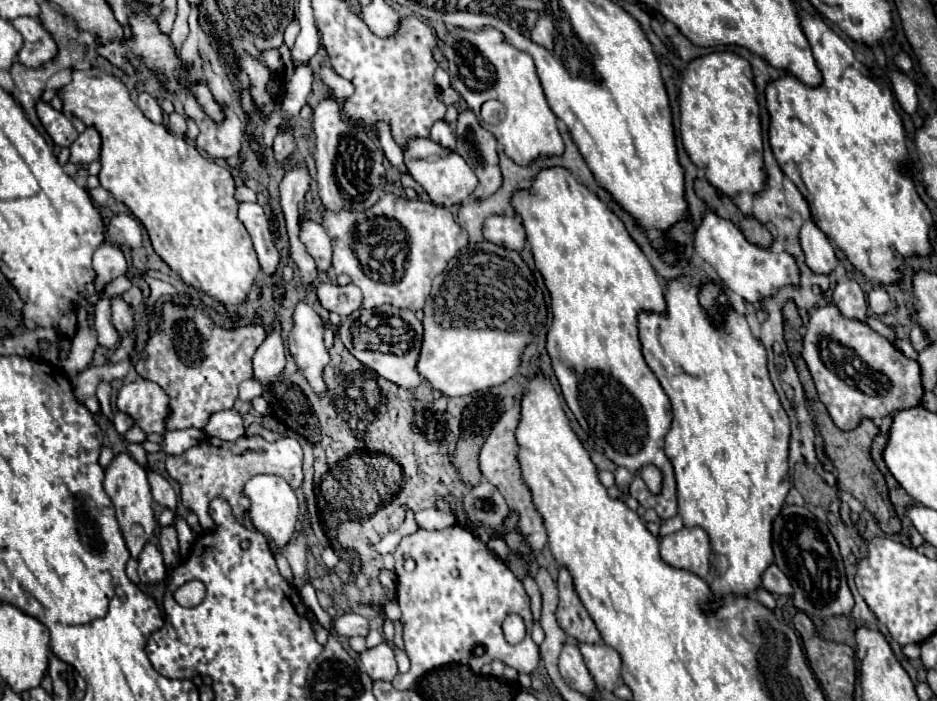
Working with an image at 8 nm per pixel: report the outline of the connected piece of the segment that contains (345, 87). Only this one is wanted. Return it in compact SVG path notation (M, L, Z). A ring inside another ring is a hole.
M322 65L322 67L320 67L320 79L322 79L324 85L328 87L330 97L334 97L336 101L346 99L346 97L350 97L350 95L354 93L354 85L352 85L350 81L342 79L340 75L336 75L328 65Z

